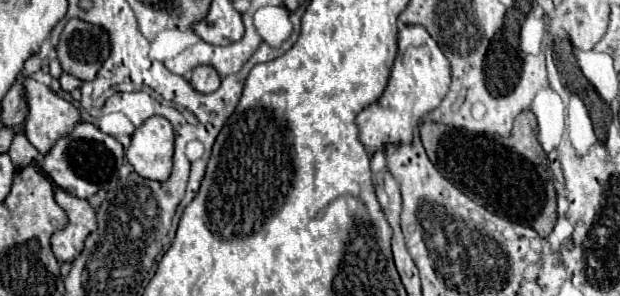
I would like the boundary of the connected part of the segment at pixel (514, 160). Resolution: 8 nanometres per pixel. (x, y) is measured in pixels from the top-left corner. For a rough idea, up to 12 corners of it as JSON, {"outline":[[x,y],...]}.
{"outline":[[532,111],[508,137],[424,121],[428,159],[464,195],[540,237],[554,175]]}

